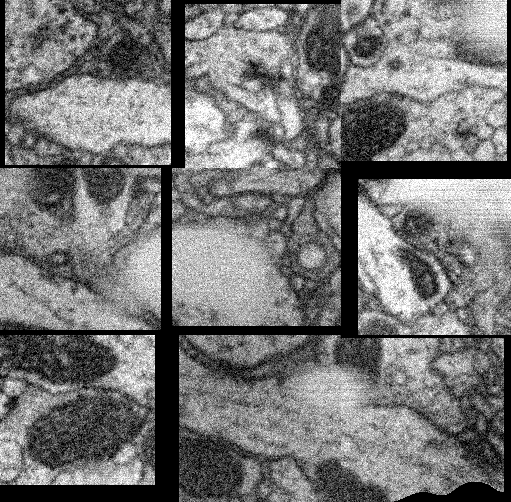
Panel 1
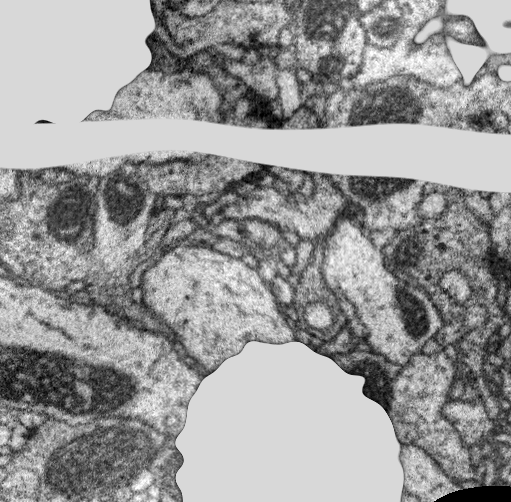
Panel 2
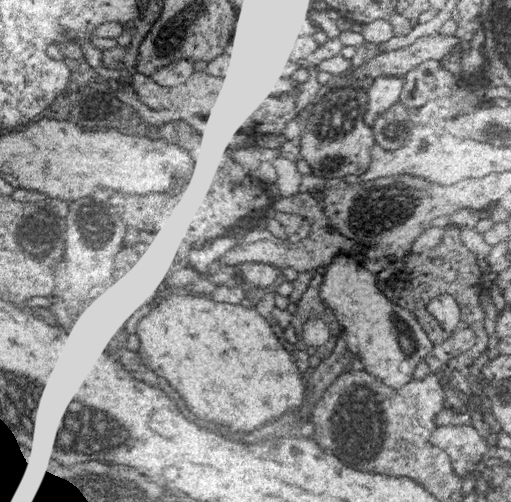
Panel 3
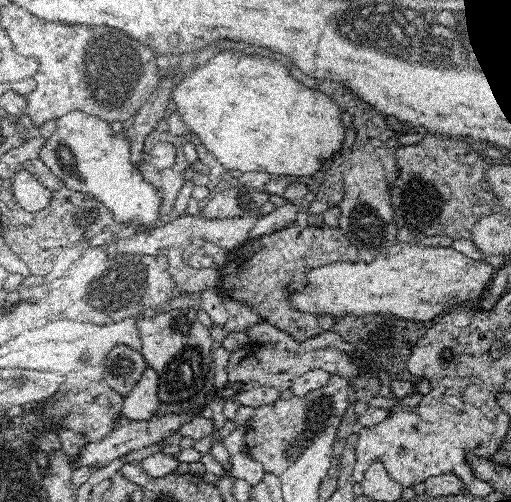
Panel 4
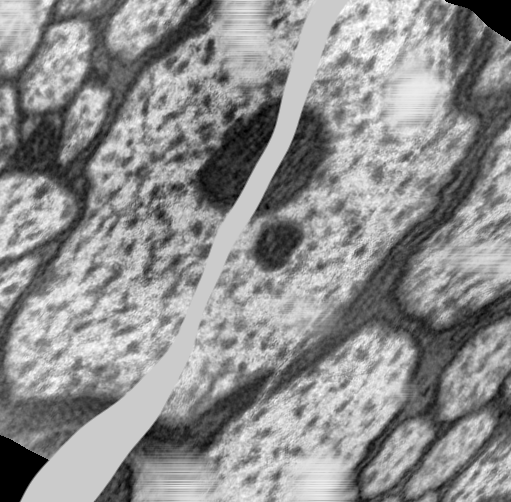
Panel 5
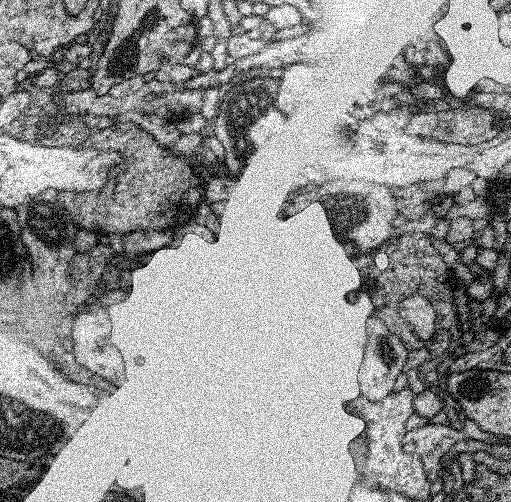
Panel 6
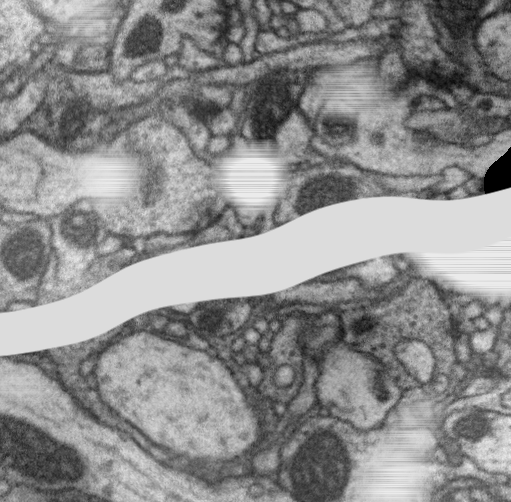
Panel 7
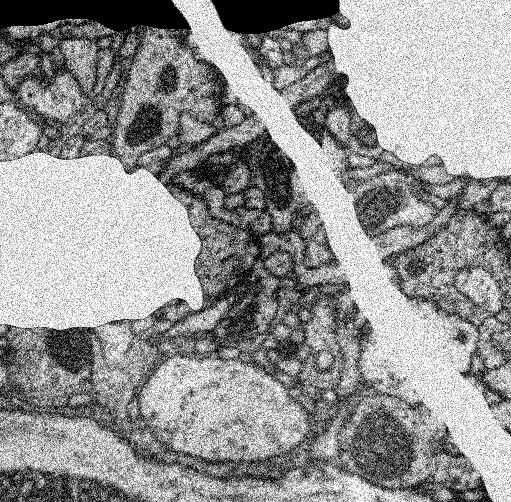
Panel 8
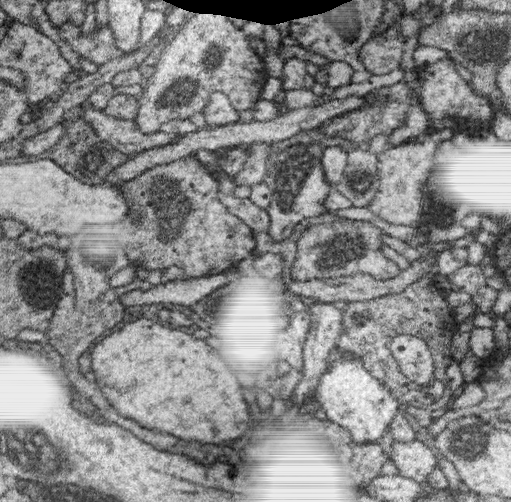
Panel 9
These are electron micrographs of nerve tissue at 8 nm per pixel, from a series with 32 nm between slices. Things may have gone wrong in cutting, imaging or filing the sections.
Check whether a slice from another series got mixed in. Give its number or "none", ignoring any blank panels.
5

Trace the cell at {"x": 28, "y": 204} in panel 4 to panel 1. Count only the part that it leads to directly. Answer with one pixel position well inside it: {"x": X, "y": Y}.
{"x": 468, "y": 255}

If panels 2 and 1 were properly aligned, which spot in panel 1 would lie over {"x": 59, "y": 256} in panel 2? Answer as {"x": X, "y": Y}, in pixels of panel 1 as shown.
{"x": 40, "y": 224}

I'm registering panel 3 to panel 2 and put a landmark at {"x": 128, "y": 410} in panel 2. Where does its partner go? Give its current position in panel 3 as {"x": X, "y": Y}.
{"x": 122, "y": 456}

